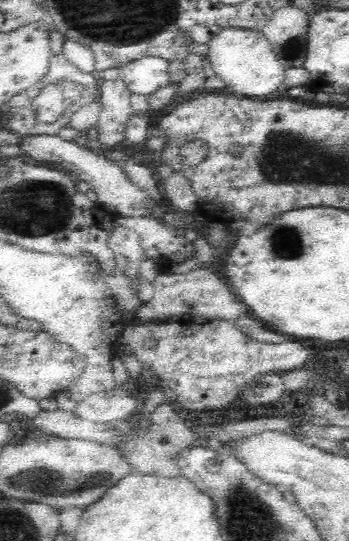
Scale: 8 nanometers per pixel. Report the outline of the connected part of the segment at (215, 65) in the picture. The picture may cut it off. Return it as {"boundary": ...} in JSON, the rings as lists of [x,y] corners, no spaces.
{"boundary":[[[235,26],[223,28],[209,41],[206,56],[212,69],[225,83],[225,90],[231,90],[233,95],[265,96],[275,92],[285,80],[285,70],[279,66],[280,59],[273,54],[262,31]]]}

